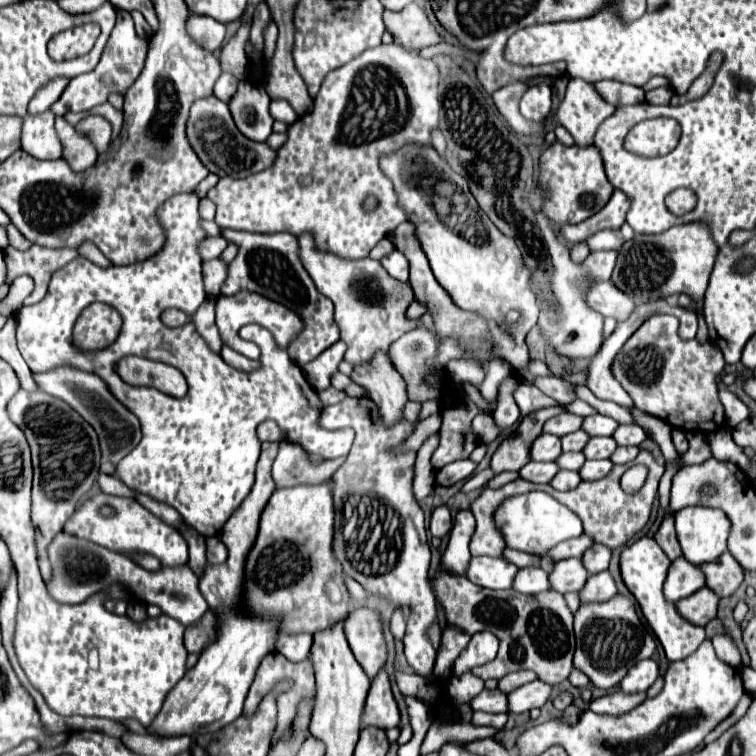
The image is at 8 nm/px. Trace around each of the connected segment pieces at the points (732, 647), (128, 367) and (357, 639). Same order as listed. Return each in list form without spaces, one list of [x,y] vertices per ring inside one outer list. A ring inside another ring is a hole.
[[[718,634],[712,638],[712,644],[714,644],[714,650],[716,654],[720,656],[720,660],[724,660],[726,664],[732,664],[736,668],[740,668],[740,654],[738,654],[738,646],[736,642],[732,640],[730,634]]]
[[[126,356],[118,362],[118,374],[134,386],[152,386],[174,398],[182,398],[188,390],[186,378],[164,362],[154,362],[138,356]]]
[[[370,608],[354,610],[344,622],[348,644],[364,668],[364,672],[374,678],[386,662],[386,644],[382,638],[378,614]]]

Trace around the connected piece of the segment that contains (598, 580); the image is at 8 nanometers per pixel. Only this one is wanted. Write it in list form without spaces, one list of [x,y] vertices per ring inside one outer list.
[[[604,570],[604,572],[588,578],[588,584],[580,592],[580,600],[582,602],[604,602],[604,600],[614,598],[616,594],[618,594],[618,588],[616,588],[612,574],[608,570]]]

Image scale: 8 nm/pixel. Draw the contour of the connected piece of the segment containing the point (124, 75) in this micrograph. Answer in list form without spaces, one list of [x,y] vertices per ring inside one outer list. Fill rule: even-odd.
[[[117,9],[116,12],[116,24],[112,34],[110,34],[110,40],[104,48],[100,64],[92,72],[82,74],[78,78],[72,78],[72,82],[66,86],[60,100],[56,104],[52,104],[52,108],[50,108],[54,114],[64,116],[66,112],[88,112],[94,106],[104,104],[110,92],[126,92],[132,86],[132,82],[138,78],[138,74],[142,72],[144,58],[148,52],[148,42],[144,42],[136,36],[130,12],[120,9]]]

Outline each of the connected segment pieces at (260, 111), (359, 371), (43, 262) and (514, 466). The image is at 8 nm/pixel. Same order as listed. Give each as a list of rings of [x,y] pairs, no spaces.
[[[242,80],[238,92],[230,100],[230,112],[236,128],[254,142],[266,142],[272,134],[274,118],[270,116],[270,96],[264,86]]]
[[[378,352],[372,364],[356,366],[350,378],[368,390],[370,400],[378,406],[384,426],[390,428],[400,422],[408,402],[408,390],[404,378],[396,372],[384,352]]]
[[[9,246],[4,250],[7,267],[6,283],[9,285],[22,273],[34,278],[34,290],[24,300],[24,306],[36,304],[48,291],[50,276],[54,270],[76,260],[76,250],[52,250],[44,246],[32,246],[30,250],[20,251]]]
[[[550,406],[550,408],[538,410],[536,414],[522,420],[516,434],[506,438],[498,446],[498,450],[494,452],[492,470],[496,474],[506,472],[506,470],[516,470],[518,472],[524,464],[528,464],[530,462],[530,446],[542,434],[544,422],[548,418],[552,418],[556,414],[564,414],[564,412],[566,412],[566,408],[562,408],[562,406]]]

